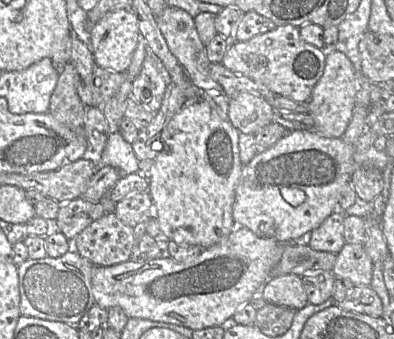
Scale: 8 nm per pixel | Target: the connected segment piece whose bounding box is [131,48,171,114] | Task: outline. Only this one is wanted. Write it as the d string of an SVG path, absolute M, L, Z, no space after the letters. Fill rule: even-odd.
M149 48L141 70L133 81L131 97L145 109L156 114L161 107L170 76L160 59Z

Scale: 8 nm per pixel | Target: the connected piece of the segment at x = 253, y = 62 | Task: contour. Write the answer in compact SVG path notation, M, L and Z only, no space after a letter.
M277 25L273 30L256 35L247 41L231 42L222 58L222 65L230 71L246 76L265 85L275 95L288 97L295 101L309 101L312 90L325 68L326 54L318 47L304 41L299 27Z

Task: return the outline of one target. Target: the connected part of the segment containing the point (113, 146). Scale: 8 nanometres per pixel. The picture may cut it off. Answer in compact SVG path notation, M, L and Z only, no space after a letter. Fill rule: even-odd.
M119 131L110 134L97 165L113 167L121 176L138 173L140 168L140 162L134 154L132 145Z

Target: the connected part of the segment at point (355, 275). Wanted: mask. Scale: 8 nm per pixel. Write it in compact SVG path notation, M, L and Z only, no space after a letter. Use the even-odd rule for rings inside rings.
M345 243L331 271L336 278L348 279L355 286L370 286L373 267L364 245Z

